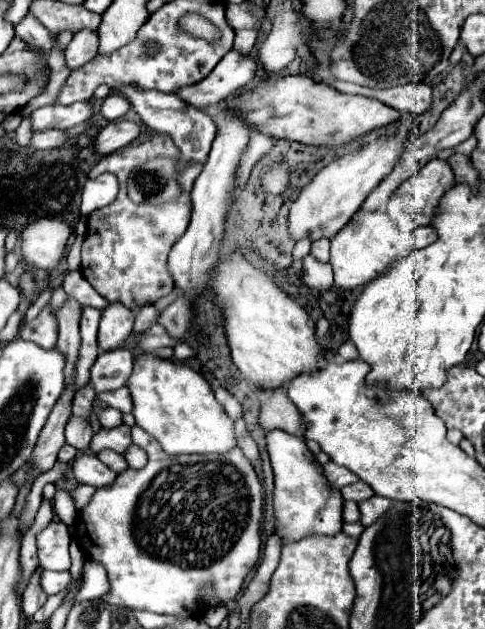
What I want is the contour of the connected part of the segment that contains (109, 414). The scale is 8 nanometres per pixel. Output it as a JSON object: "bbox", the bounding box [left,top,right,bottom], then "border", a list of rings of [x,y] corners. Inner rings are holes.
{"bbox":[99,409,123,427],"border":[[[105,409],[103,413],[99,413],[99,423],[101,423],[101,427],[119,427],[119,425],[123,425],[123,415],[121,415],[121,411],[117,411],[117,409]]]}

